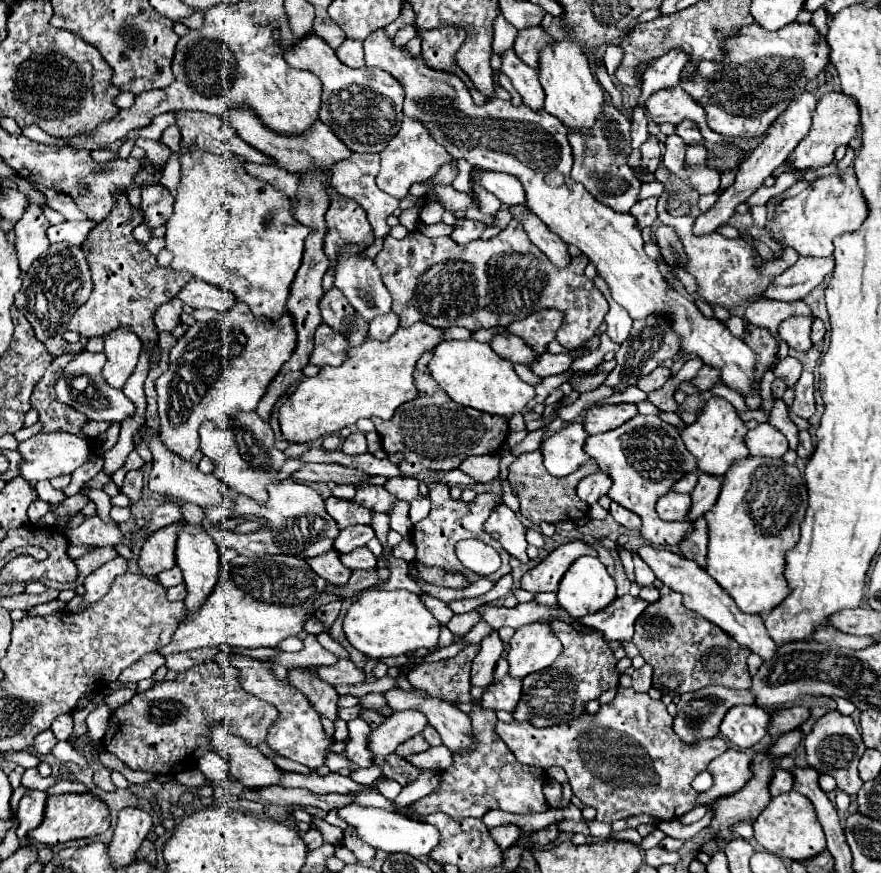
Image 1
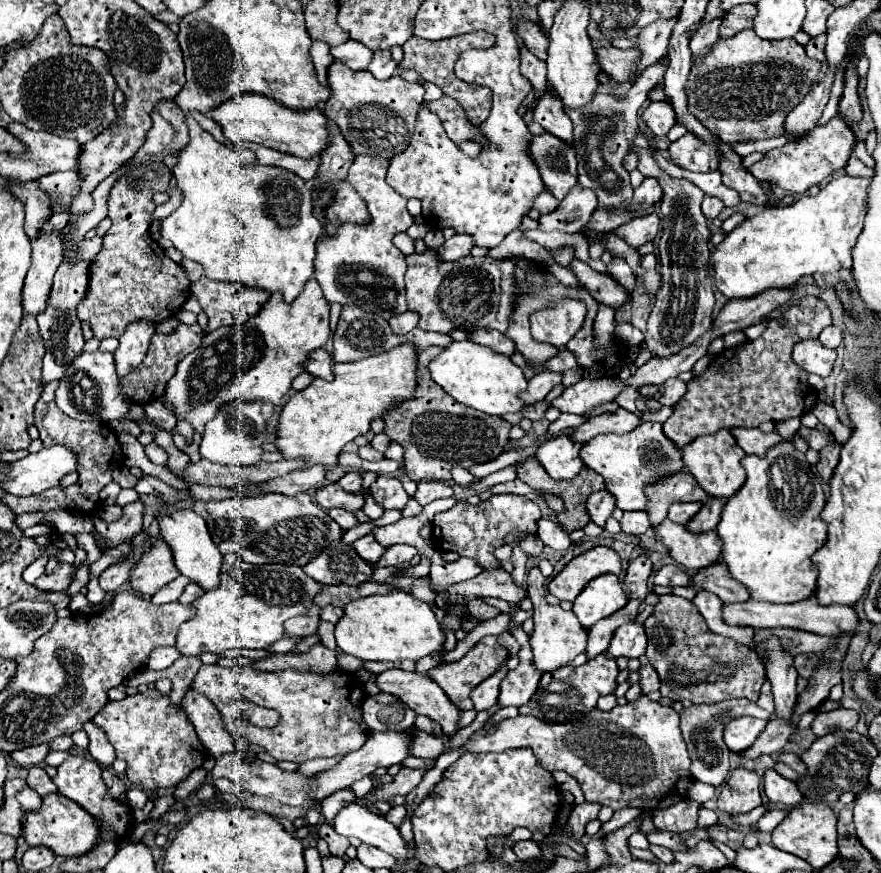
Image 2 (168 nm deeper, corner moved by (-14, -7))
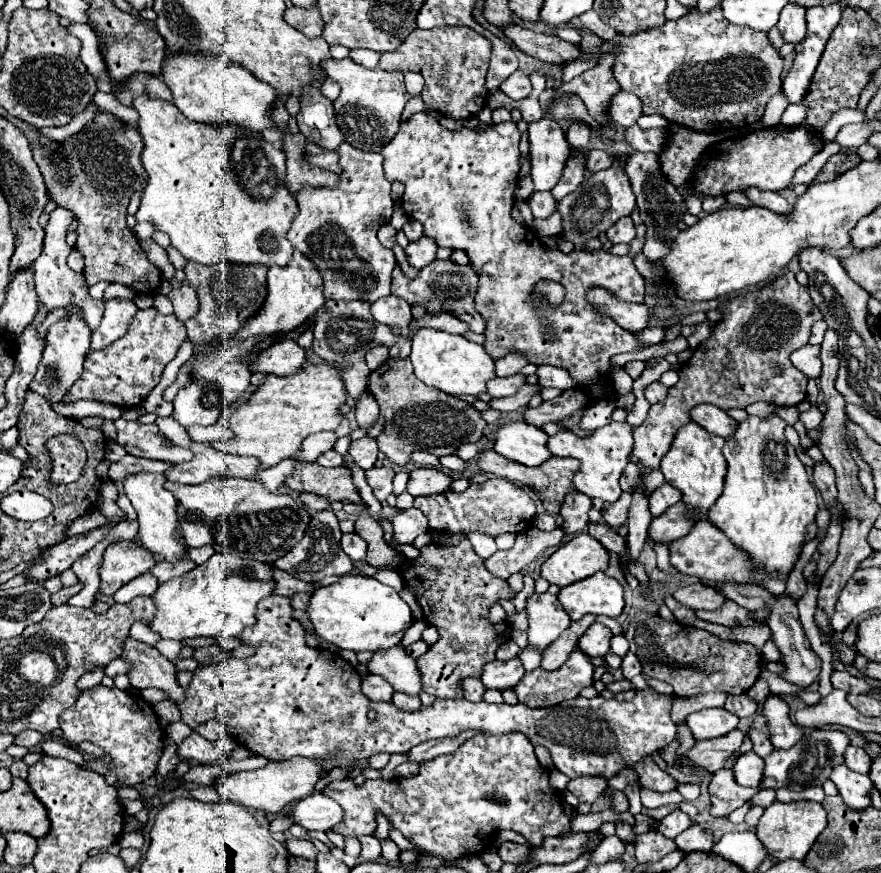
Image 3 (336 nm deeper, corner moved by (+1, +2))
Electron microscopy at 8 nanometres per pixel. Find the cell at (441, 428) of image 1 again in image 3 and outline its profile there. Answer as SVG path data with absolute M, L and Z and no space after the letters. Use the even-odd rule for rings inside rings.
M390 358L380 368L376 368L368 380L368 392L374 394L380 406L380 414L386 418L386 432L382 432L376 438L378 448L396 466L406 466L410 462L410 454L414 452L414 448L428 450L430 454L440 458L446 454L454 454L462 444L478 442L484 436L486 422L482 420L480 412L464 400L444 396L444 392L436 392L436 388L420 384L420 380L416 380L412 372L412 364L408 358ZM416 428L420 428L418 436L414 434ZM406 430L410 436L404 434Z

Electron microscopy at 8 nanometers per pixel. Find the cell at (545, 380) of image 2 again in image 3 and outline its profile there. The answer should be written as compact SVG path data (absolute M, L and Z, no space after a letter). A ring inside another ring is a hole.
M514 374L514 376L506 376L506 378L492 378L492 380L488 380L488 394L492 398L512 396L512 394L516 394L516 390L522 384L524 384L522 374Z

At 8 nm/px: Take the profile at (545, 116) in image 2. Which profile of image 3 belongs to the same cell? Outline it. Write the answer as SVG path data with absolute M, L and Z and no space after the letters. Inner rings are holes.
M542 118L528 126L528 142L534 192L552 190L570 156L564 132L552 118Z

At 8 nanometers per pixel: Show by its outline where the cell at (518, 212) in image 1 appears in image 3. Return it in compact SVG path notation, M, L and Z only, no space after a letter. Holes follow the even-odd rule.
M592 288L588 300L604 314L608 314L620 328L636 334L650 324L650 310L644 304L626 304L606 292L604 288Z

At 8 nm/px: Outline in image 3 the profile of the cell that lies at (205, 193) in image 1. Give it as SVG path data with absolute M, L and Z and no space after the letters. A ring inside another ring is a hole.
M138 96L132 100L132 106L138 112L138 132L144 142L142 164L148 174L148 182L142 190L140 210L136 212L138 222L150 222L156 230L166 232L170 236L172 246L190 262L200 264L218 264L220 260L244 262L244 264L278 264L284 266L292 258L292 244L286 238L286 232L296 216L296 200L284 188L284 152L274 144L268 144L260 132L252 132L252 156L232 158L232 146L238 138L250 136L244 128L212 128L212 124L196 124L194 120L186 120L186 116L176 110L172 102ZM270 174L274 174L272 194L260 194L260 184L270 182Z

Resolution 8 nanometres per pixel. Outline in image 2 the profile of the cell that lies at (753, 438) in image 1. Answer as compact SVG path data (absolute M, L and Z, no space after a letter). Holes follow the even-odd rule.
M735 427L731 429L731 433L735 435L739 447L749 453L749 455L759 455L765 457L767 449L771 449L773 445L783 443L785 439L779 433L763 433L759 429L743 429L743 427Z

